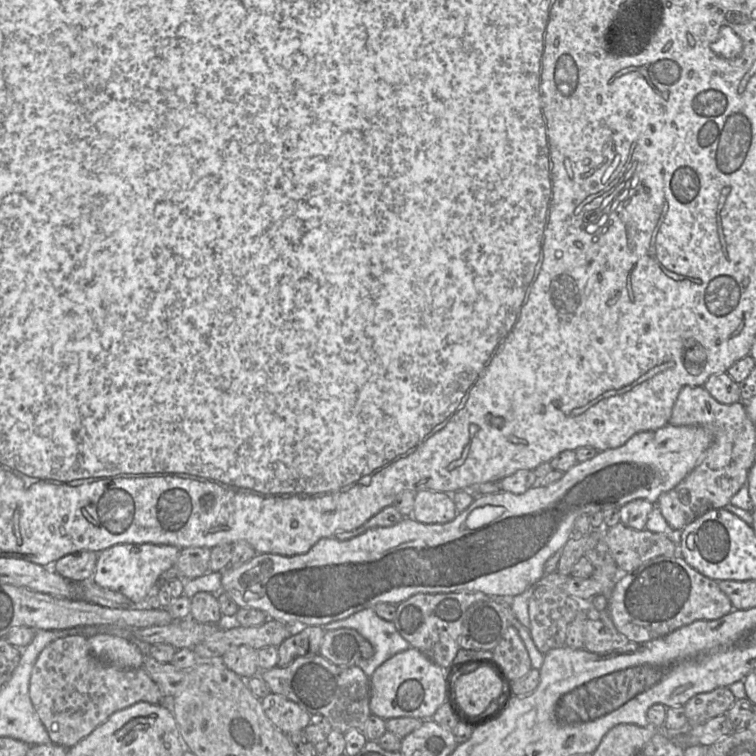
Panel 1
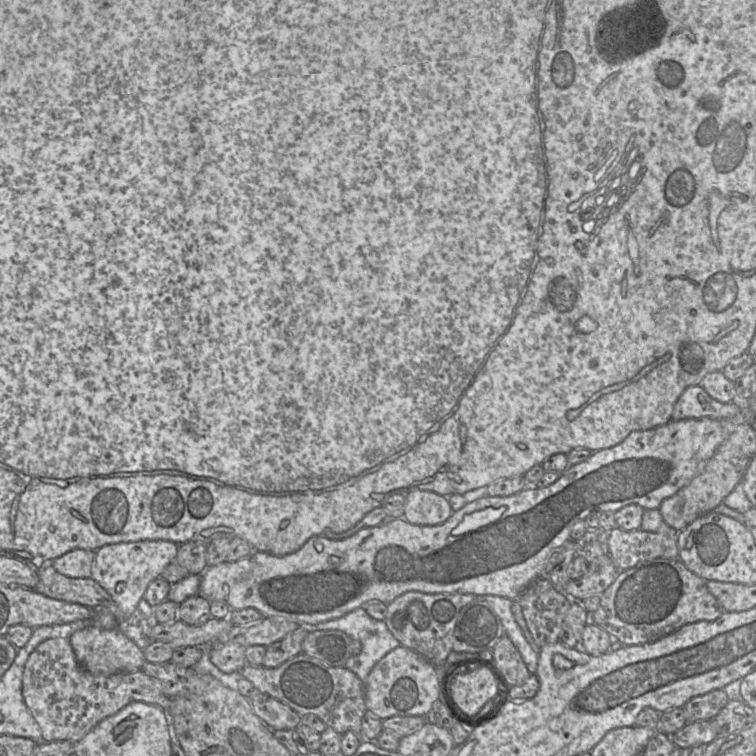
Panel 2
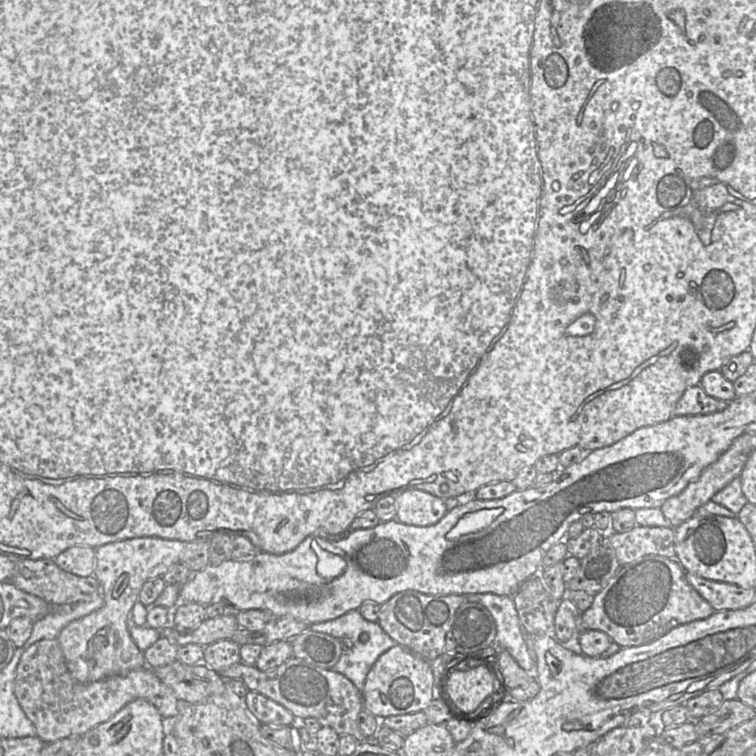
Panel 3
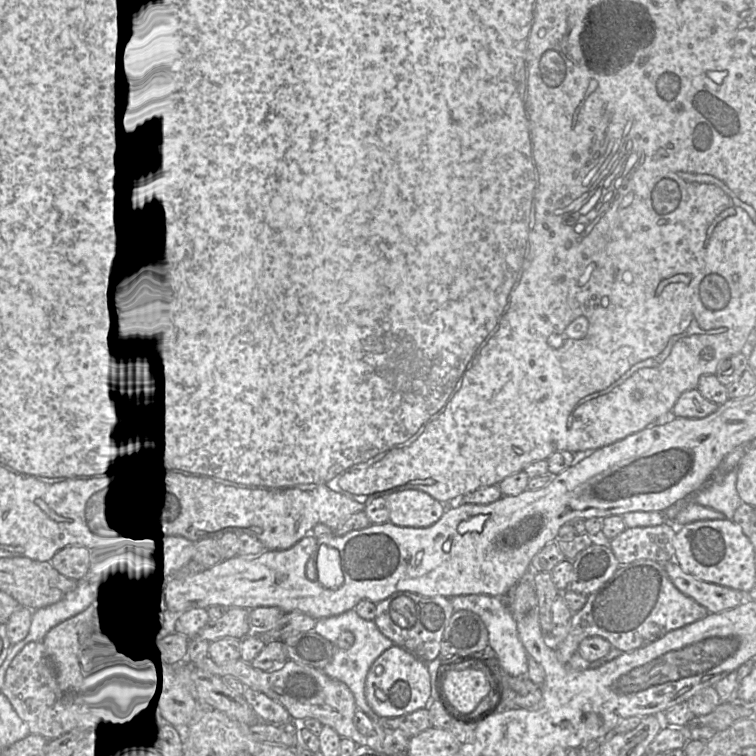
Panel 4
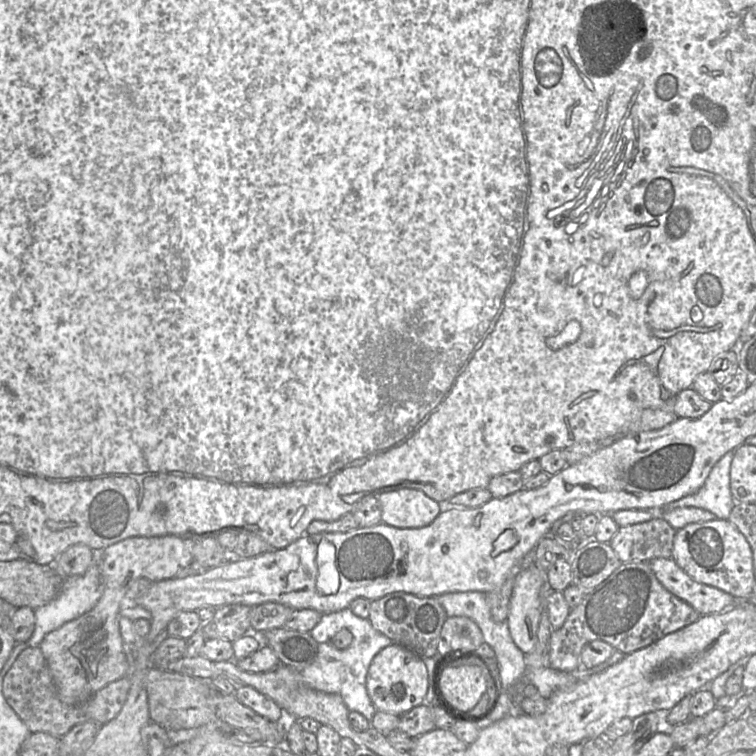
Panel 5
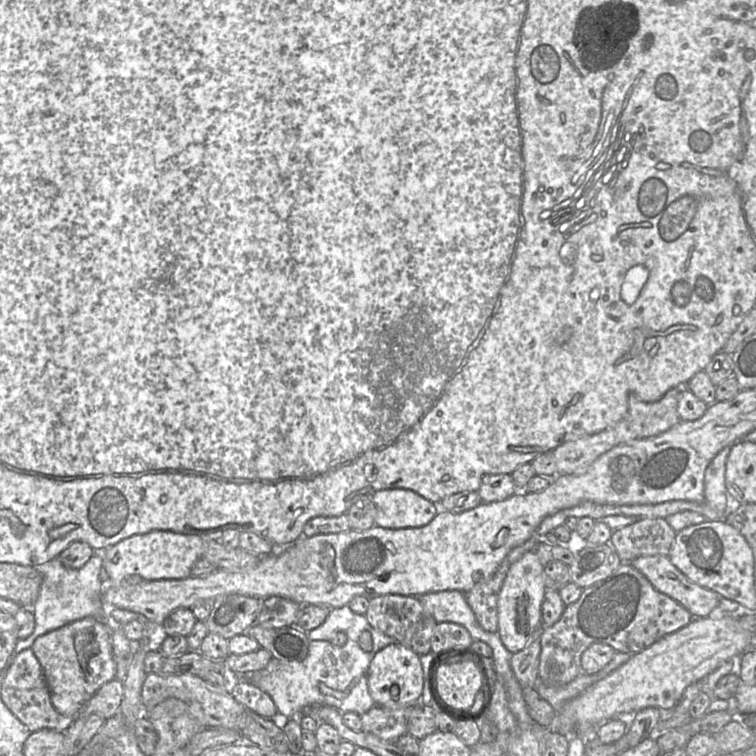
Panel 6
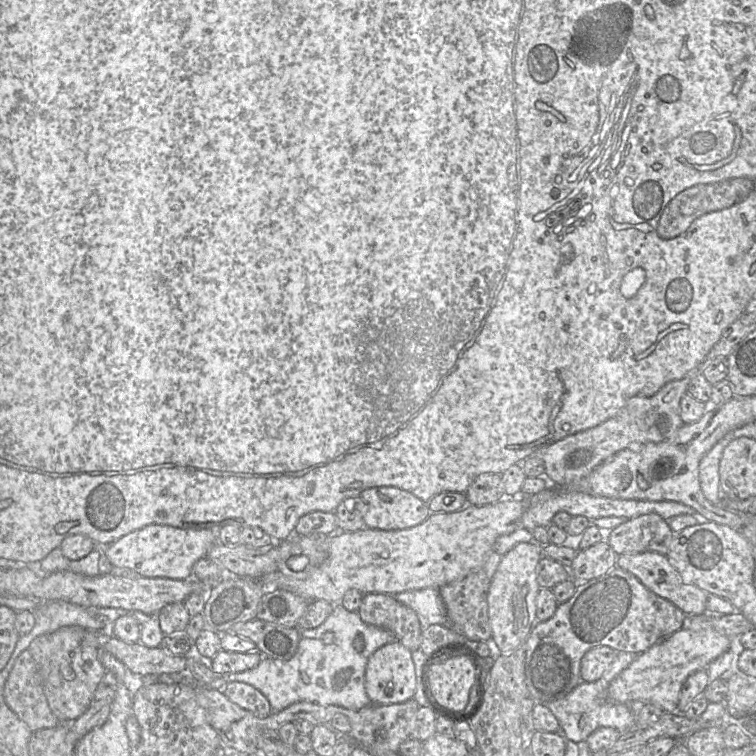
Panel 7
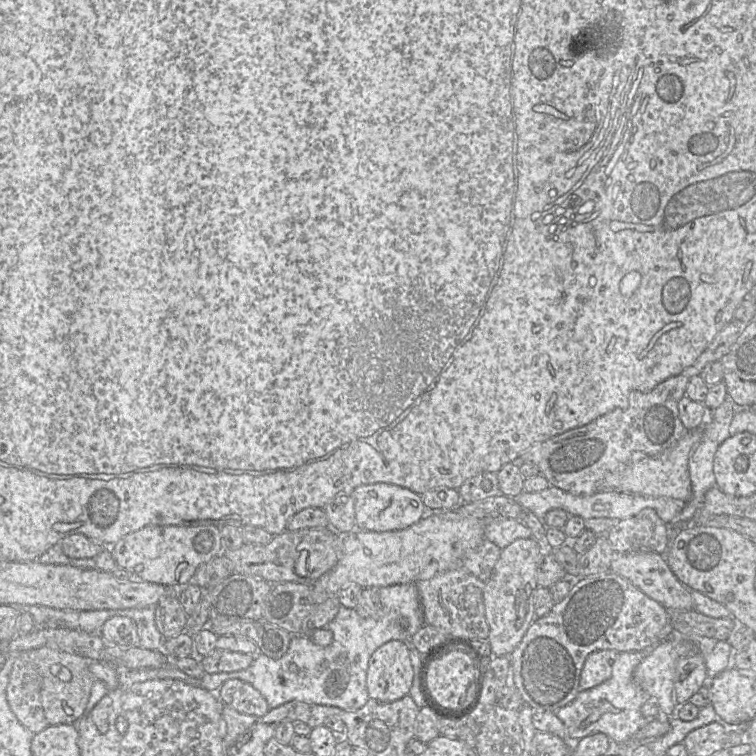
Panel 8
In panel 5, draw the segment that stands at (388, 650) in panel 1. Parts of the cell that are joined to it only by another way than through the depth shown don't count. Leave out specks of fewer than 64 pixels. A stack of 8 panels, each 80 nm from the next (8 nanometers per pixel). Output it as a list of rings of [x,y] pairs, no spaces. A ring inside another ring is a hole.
[[[349,608],[322,614],[317,625],[309,631],[318,644],[318,652],[315,660],[300,671],[303,681],[312,689],[339,694],[349,711],[356,711],[371,721],[377,709],[373,705],[366,688],[366,676],[374,656],[383,648],[391,645],[393,641],[377,631],[370,621],[360,618]],[[341,630],[351,632],[353,640],[345,649],[337,649],[332,643],[332,638]]]

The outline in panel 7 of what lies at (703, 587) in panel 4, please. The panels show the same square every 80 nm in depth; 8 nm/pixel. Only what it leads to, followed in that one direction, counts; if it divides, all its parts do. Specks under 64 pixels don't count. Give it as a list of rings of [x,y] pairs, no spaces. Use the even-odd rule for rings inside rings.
[[[657,552],[623,554],[617,557],[616,566],[628,571],[656,595],[670,601],[686,616],[702,615],[706,612],[708,591],[686,584],[679,572],[669,563],[667,556]]]

